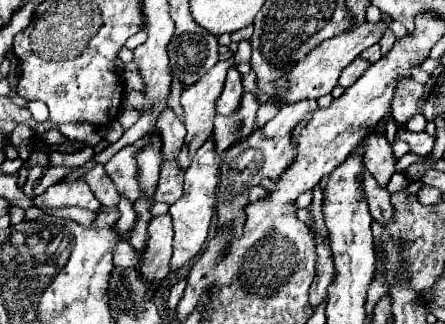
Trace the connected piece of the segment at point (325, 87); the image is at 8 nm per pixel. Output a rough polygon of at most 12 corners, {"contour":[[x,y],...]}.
{"contour":[[387,23],[325,39],[287,73],[279,107],[317,99]]}

